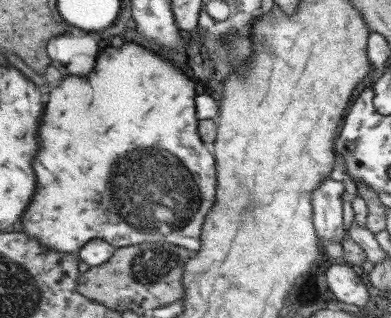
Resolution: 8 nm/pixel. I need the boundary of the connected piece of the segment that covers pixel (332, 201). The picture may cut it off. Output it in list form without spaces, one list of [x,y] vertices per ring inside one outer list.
[[[331,178],[312,192],[313,224],[320,245],[325,241],[342,242],[344,237],[344,185]]]

